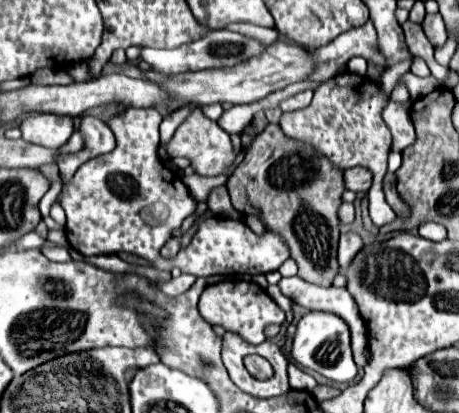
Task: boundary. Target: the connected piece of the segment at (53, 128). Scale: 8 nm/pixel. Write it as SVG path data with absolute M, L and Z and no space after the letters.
M29 115L19 125L27 143L47 149L59 149L73 133L73 121L67 115Z

